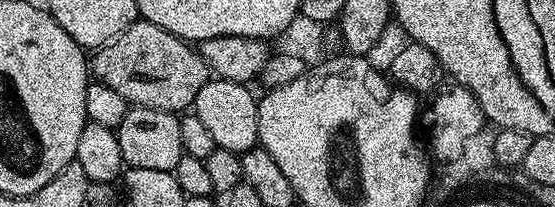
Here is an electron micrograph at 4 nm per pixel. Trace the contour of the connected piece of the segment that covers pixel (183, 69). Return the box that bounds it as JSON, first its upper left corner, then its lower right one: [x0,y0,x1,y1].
[92,18,212,114]

